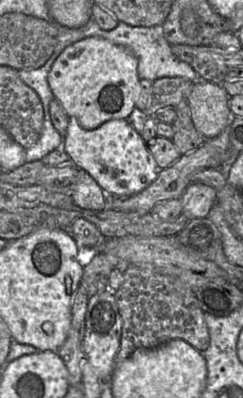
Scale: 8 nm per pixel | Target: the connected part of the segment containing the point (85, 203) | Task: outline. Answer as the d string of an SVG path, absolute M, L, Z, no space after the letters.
M79 170L77 180L70 189L74 204L82 209L102 211L106 209L107 194L85 171Z

